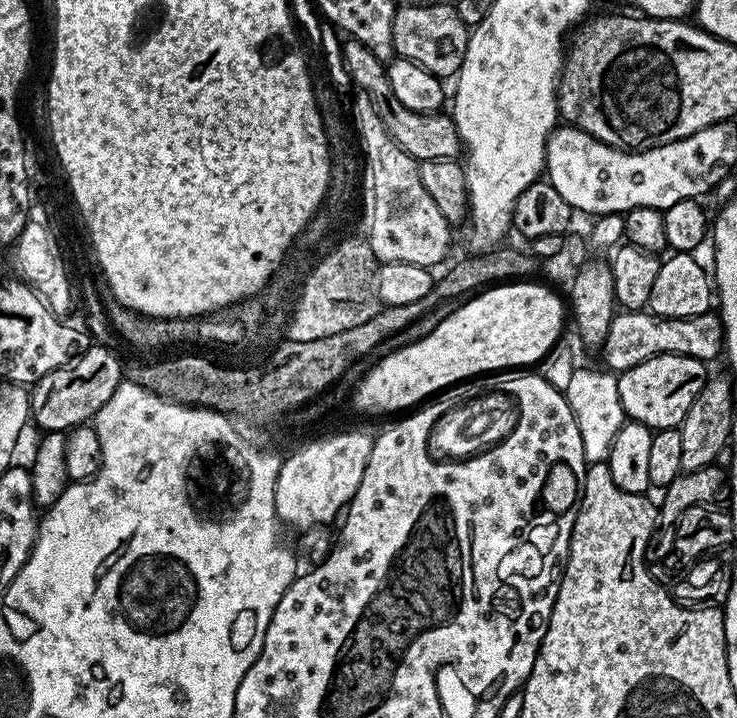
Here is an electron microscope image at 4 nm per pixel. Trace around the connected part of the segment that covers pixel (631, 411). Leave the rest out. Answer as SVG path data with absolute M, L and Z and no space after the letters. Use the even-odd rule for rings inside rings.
M662 354L646 362L638 362L630 370L619 373L618 397L624 407L624 415L629 421L645 424L647 428L679 428L690 410L698 390L710 379L709 365L703 360L678 354Z

